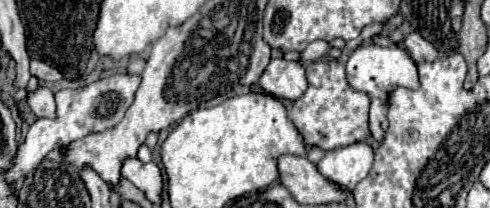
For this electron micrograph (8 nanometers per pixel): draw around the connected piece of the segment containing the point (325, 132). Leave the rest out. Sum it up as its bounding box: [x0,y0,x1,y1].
[288,60,370,150]

